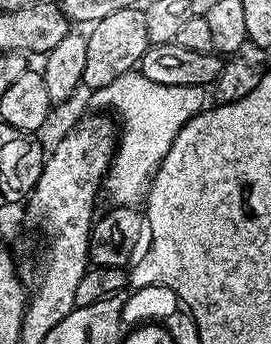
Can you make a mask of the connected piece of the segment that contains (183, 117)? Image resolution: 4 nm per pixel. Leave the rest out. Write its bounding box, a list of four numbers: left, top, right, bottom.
[92,71,206,207]

